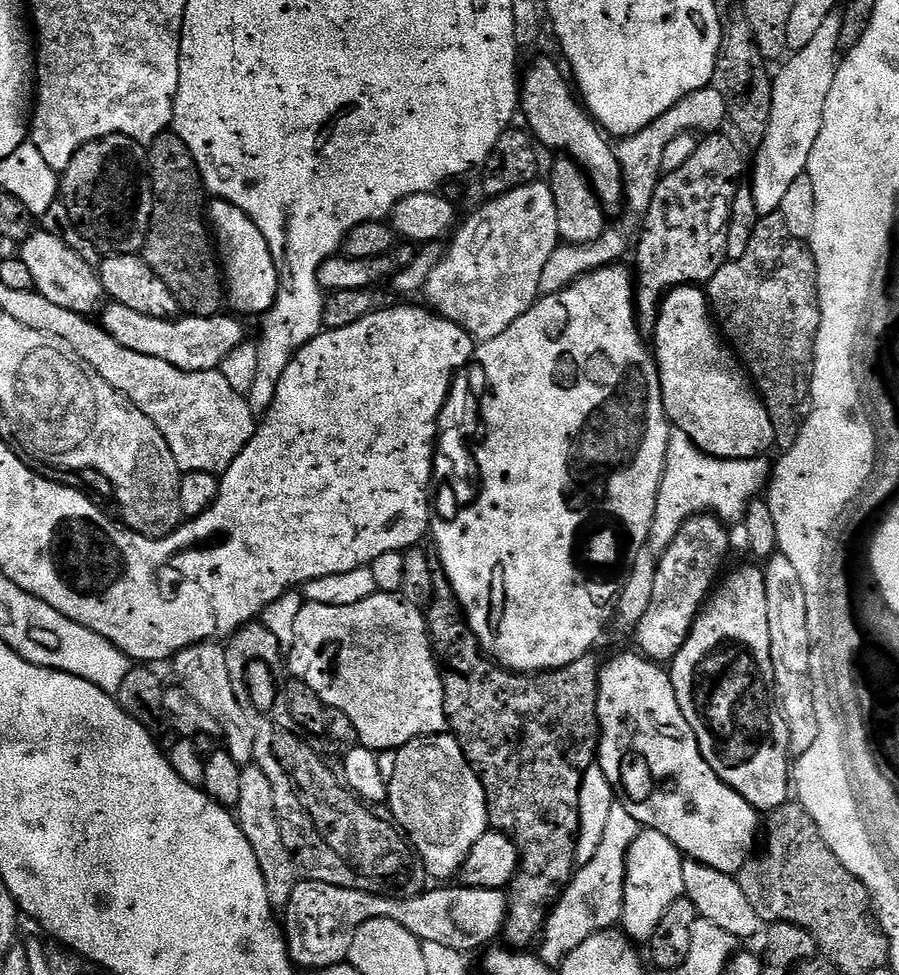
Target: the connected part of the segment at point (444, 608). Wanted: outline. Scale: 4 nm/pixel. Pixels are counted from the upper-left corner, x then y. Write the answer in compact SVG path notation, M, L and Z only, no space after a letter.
M438 562L433 563L432 573L434 594L426 609L426 619L432 650L444 677L448 727L462 746L472 769L479 774L488 795L489 825L497 832L505 832L519 851L520 866L510 885L508 917L502 940L513 949L524 950L537 943L552 905L572 883L578 868L576 840L580 835L580 791L584 775L597 763L600 750L598 698L602 664L595 660L595 655L589 654L564 668L529 674L514 672L496 663L472 632L444 567Z

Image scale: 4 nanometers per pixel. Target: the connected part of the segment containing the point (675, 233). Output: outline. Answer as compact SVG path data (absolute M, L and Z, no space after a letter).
M708 134L697 143L694 154L690 158L690 162L686 162L686 166L682 166L678 170L661 175L658 186L654 190L654 198L648 207L647 216L643 217L644 233L640 236L640 249L636 252L636 264L640 267L640 273L634 276L634 299L636 302L636 315L640 322L640 330L645 334L655 333L656 324L660 320L660 306L665 295L674 288L681 286L704 286L708 281L714 278L714 274L718 274L718 270L729 259L728 238L730 239L730 225L732 222L732 207L734 206L735 196L742 187L740 179L744 176L744 156L740 153L740 148L728 136L720 136L724 134Z

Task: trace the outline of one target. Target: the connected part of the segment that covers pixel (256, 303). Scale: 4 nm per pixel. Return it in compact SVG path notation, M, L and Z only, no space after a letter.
M219 198L207 205L206 216L222 265L227 307L241 317L263 317L275 306L276 296L280 293L280 269L276 267L276 259L266 238L262 238L262 230L258 230L250 217L238 210L238 206Z

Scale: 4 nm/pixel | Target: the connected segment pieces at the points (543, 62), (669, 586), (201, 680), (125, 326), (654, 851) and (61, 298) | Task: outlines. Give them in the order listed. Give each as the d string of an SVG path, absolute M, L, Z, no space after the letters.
M544 56L529 66L525 76L523 73L519 102L522 116L524 112L523 123L527 131L532 133L537 145L544 147L545 144L546 147L553 148L554 151L560 152L556 154L563 154L575 160L584 169L588 181L592 183L592 189L596 191L596 196L604 206L605 213L613 214L612 212L618 211L626 204L624 171L619 158L616 157L613 141L605 135L600 125L586 111L583 103L574 95L573 85L565 69L561 68L550 57Z
M715 514L693 516L686 521L673 544L659 557L653 601L634 628L636 640L640 643L639 651L649 660L671 662L687 642L692 627L696 625L696 617L717 587L720 571L728 560L728 551L732 548L728 528L729 525Z
M205 642L203 644L191 644L186 650L182 650L174 658L176 664L176 676L179 686L186 690L186 694L206 714L210 714L216 720L221 729L228 731L227 752L237 760L241 766L253 763L256 755L256 730L252 727L249 713L238 702L238 694L234 694L234 682L230 682L230 669L226 666L225 645L220 642Z
M115 302L107 306L108 309L103 309L105 312L102 326L114 339L122 342L126 350L134 350L134 354L146 354L150 358L162 358L162 362L170 362L170 366L178 366L178 370L183 372L217 371L226 354L230 354L230 350L234 350L246 340L244 328L239 324L241 321L232 314L185 315L184 320L163 320L157 316L147 316L138 310L130 310L130 306L122 306Z
M643 829L628 848L625 864L625 887L621 927L624 934L634 942L651 941L658 922L666 910L677 900L683 899L685 890L685 857L664 834Z
M36 230L19 245L19 248L18 259L26 262L30 274L34 277L34 289L42 294L42 298L81 314L92 314L96 307L101 307L100 300L103 301L105 295L97 269L87 264L68 245L67 239L54 232Z

